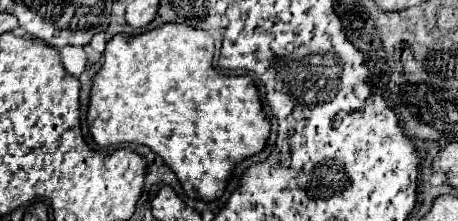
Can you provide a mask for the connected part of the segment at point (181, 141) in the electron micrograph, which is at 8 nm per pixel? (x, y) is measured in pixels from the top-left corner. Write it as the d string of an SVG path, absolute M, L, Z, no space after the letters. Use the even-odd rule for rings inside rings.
M163 23L157 29L131 35L121 41L121 33L107 41L103 65L93 77L87 127L99 147L117 143L139 143L151 147L177 175L183 191L191 199L213 201L221 197L235 165L259 153L269 137L271 123L263 113L257 87L251 77L221 75L213 67L213 37L209 31L179 23Z

